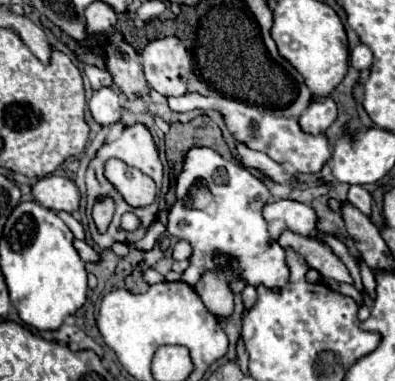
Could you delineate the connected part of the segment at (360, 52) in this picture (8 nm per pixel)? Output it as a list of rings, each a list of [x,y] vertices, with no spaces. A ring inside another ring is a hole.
[[[359,43],[353,51],[351,51],[351,65],[357,69],[357,71],[363,71],[363,69],[369,69],[373,63],[373,53],[367,45]]]

